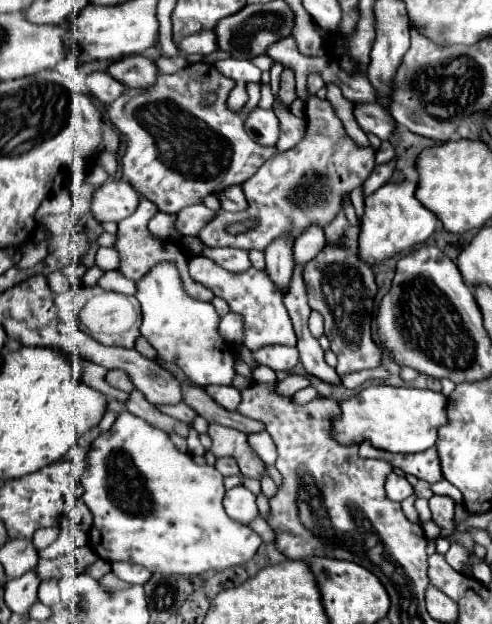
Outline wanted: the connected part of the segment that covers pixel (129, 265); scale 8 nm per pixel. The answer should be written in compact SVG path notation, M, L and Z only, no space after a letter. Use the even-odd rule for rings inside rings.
M141 198L141 204L137 206L137 210L135 210L129 218L125 218L125 220L119 222L117 244L115 244L117 252L121 254L121 268L119 268L119 270L121 270L127 278L139 282L153 266L157 266L157 262L175 262L175 266L177 266L177 270L179 270L179 274L181 274L181 282L183 282L183 286L185 286L185 292L187 292L191 298L199 298L199 300L203 300L203 302L209 302L209 300L213 298L213 292L211 292L209 288L205 288L205 286L201 286L201 284L197 284L197 282L191 280L189 270L187 270L187 256L185 256L175 244L171 244L171 242L161 242L161 240L157 240L155 236L151 236L151 232L147 230L147 222L157 214L157 210L159 210L159 208L157 208L153 202Z

